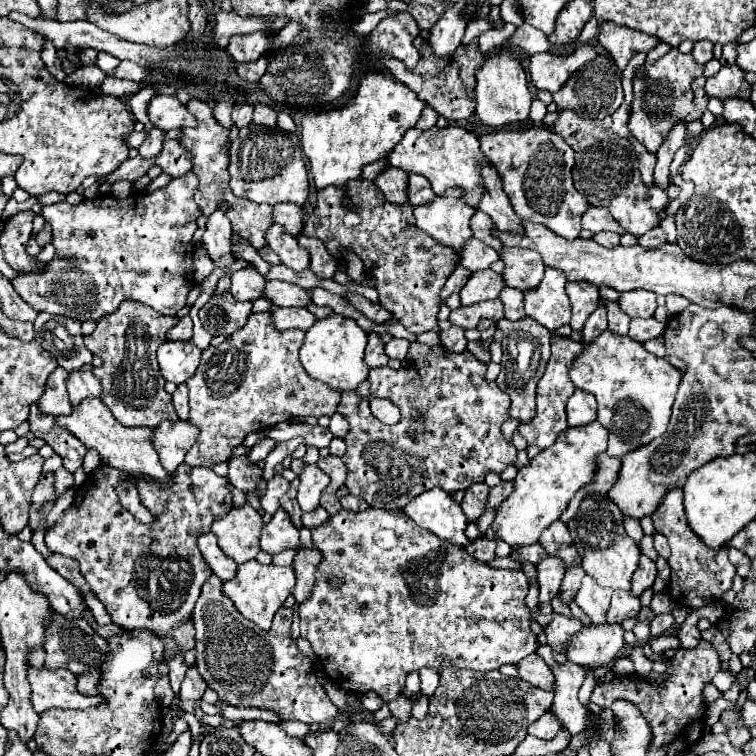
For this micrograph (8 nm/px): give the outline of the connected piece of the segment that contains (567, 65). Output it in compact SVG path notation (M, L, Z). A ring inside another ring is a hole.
M586 43L572 51L570 55L558 55L558 53L540 53L530 57L530 79L538 89L548 89L550 93L558 91L568 77L578 71L582 65L590 63L596 57L596 49L592 43Z

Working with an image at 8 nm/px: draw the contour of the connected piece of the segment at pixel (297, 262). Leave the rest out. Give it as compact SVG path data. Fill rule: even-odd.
M272 225L266 231L266 243L280 257L280 261L286 267L294 269L296 273L300 273L300 271L304 271L304 269L310 267L310 255L308 255L308 251L300 249L296 237L284 233L280 225Z

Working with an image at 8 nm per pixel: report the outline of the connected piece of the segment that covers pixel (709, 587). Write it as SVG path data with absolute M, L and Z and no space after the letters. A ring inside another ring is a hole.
M674 487L674 491L668 491L668 495L662 499L656 513L652 513L652 521L656 531L668 537L668 543L672 549L668 557L668 565L672 569L668 593L678 605L684 605L688 609L698 609L718 601L726 591L730 591L732 581L736 577L736 567L728 561L730 547L724 545L720 549L712 549L688 527L688 519L684 515L682 487Z

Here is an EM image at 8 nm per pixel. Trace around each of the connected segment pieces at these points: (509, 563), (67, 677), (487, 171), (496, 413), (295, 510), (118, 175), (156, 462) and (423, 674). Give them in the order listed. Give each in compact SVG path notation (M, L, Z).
M510 556L504 558L495 558L488 565L492 567L498 567L498 569L516 569L522 570L523 565L517 561L514 561Z
M30 667L28 679L32 685L32 705L38 715L46 709L90 709L106 703L102 695L82 695L76 689L76 675L66 669L48 671Z
M484 167L482 169L482 177L484 177L484 197L478 205L480 211L484 211L486 215L490 215L494 219L496 229L500 231L508 231L508 233L524 233L522 227L522 219L512 211L512 205L508 203L508 195L502 189L502 179L498 175L498 171L494 171L492 167Z
M424 343L410 345L410 359L398 371L390 367L370 369L368 383L372 397L390 399L400 407L402 419L396 425L384 425L370 413L370 399L360 397L356 391L344 391L338 413L346 415L350 421L350 431L344 437L348 449L342 455L344 465L348 467L346 487L352 495L364 499L370 507L396 511L410 503L416 495L440 487L444 491L456 493L466 491L472 483L484 481L488 471L502 473L514 459L516 447L512 447L500 433L502 423L508 419L508 395L496 387L496 383L486 381L486 363L478 361L470 351L452 353L442 347L442 353L436 353Z
M296 477L296 479L290 483L288 493L286 493L286 495L280 499L280 507L282 507L284 511L288 511L288 515L292 515L292 521L296 523L296 527L302 527L302 521L300 521L302 511L300 511L300 505L298 505L298 501L296 501L298 485L300 485L300 479Z
M134 157L134 159L126 159L114 173L110 173L104 181L98 181L98 191L102 195L108 195L110 193L110 187L116 183L116 181L130 181L134 183L136 179L140 179L142 175L146 175L148 167L154 165L154 159L140 159Z
M86 399L80 407L74 407L74 413L68 417L58 417L58 423L62 427L68 427L86 447L98 449L100 457L120 471L126 471L128 475L136 479L150 477L150 481L158 483L160 487L170 487L174 483L174 475L168 473L154 449L154 429L150 427L124 427L116 417L108 411L108 407L100 399Z
M428 667L420 669L420 679L422 679L422 695L430 697L434 693L434 689L438 687L438 681L440 681L440 673L438 671L432 671Z

